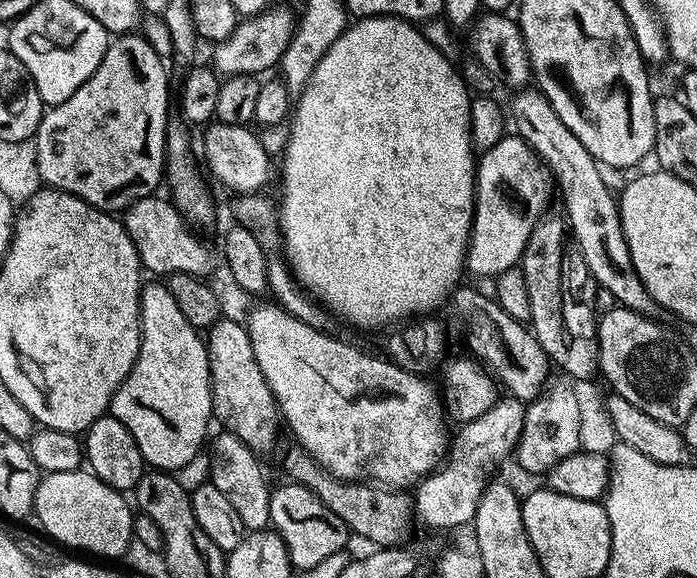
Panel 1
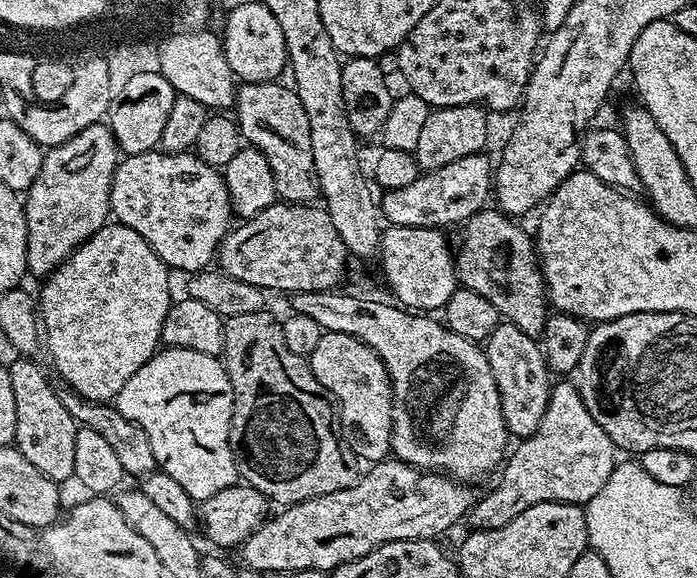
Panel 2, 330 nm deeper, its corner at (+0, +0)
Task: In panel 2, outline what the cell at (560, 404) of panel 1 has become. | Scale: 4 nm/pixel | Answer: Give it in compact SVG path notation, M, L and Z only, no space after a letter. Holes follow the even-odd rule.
M501 322L494 334L488 336L486 355L494 374L494 382L498 386L509 433L516 438L532 436L546 414L550 395L550 369L541 345L533 337L518 330L518 326Z

